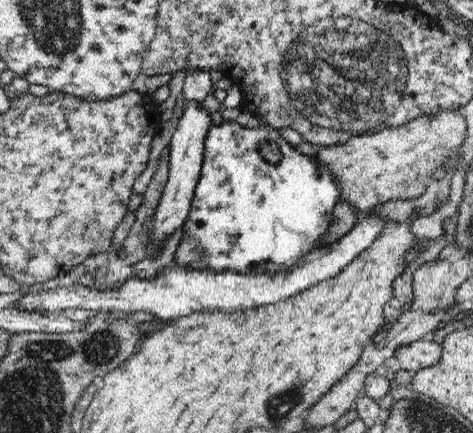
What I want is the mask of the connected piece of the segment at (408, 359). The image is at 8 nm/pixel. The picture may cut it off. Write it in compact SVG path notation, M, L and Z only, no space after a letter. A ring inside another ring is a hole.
M428 337L413 345L399 347L394 354L401 364L401 369L412 373L431 368L430 366L439 362L441 355L442 346Z

